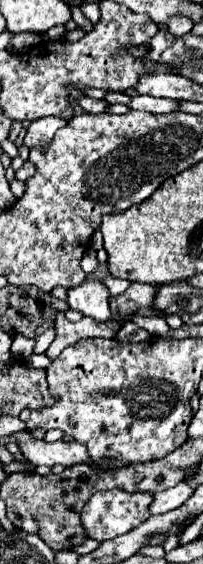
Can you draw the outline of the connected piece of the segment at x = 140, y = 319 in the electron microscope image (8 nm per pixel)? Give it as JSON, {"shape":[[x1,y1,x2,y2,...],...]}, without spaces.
{"shape":[[135,315,123,318,123,322,127,321,135,322,137,326,147,330,151,335,164,337,172,331,163,317]]}

